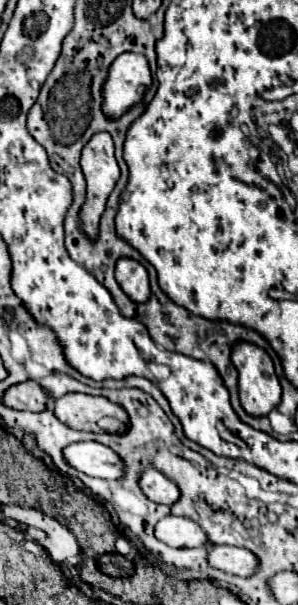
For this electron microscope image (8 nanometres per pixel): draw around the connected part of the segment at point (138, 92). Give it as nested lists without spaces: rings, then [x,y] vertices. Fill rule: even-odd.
[[[125,52],[117,56],[103,86],[103,112],[107,116],[121,116],[143,98],[151,84],[153,78],[143,54]]]

